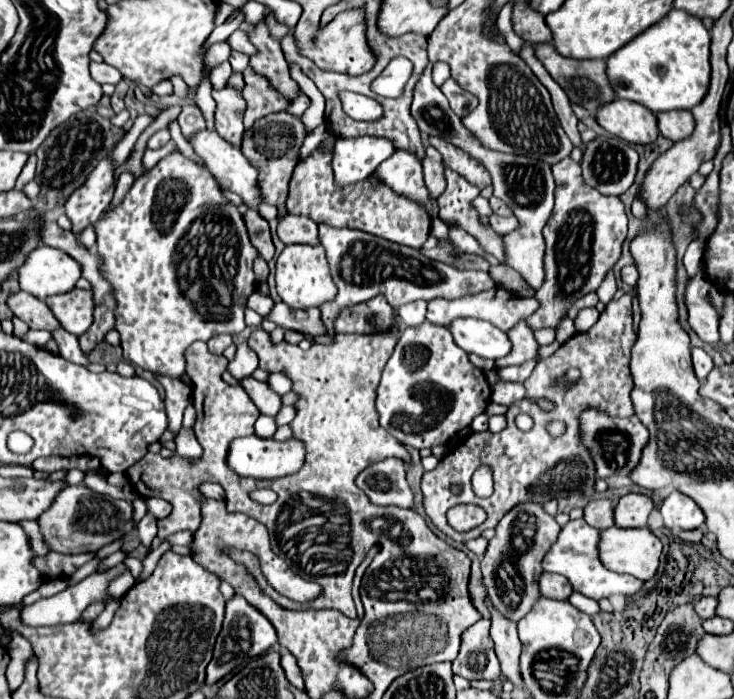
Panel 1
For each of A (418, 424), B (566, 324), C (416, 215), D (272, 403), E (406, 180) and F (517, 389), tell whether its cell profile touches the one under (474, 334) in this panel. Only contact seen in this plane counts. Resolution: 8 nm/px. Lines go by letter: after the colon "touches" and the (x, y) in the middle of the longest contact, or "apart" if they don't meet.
A: touches (456, 342)
B: apart
C: apart
D: apart
E: apart
F: apart

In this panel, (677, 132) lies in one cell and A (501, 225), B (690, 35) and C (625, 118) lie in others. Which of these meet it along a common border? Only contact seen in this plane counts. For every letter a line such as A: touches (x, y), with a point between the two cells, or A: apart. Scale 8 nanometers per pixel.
A: apart
B: touches (673, 109)
C: touches (656, 123)

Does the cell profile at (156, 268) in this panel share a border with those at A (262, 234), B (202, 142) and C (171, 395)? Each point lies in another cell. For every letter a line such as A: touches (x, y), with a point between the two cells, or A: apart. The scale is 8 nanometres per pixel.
A: touches (248, 235)
B: touches (214, 178)
C: touches (168, 376)

